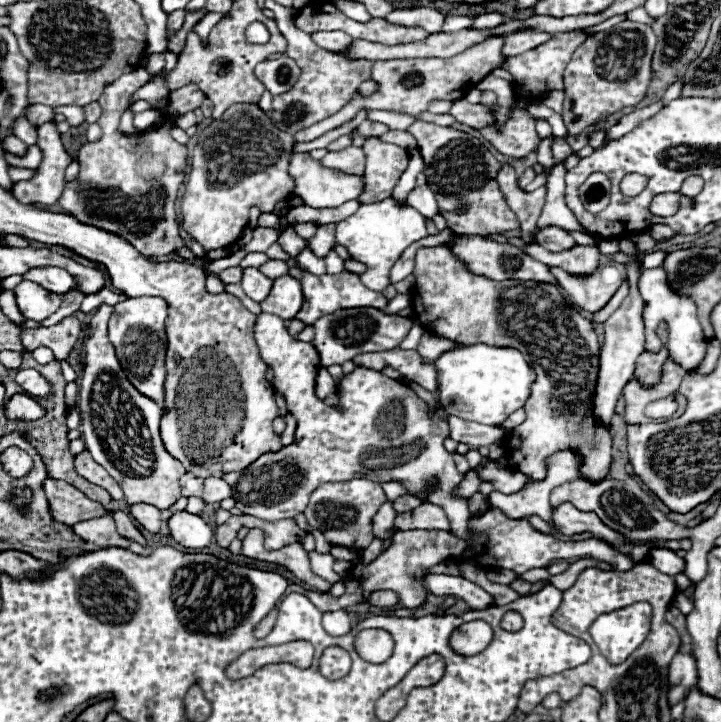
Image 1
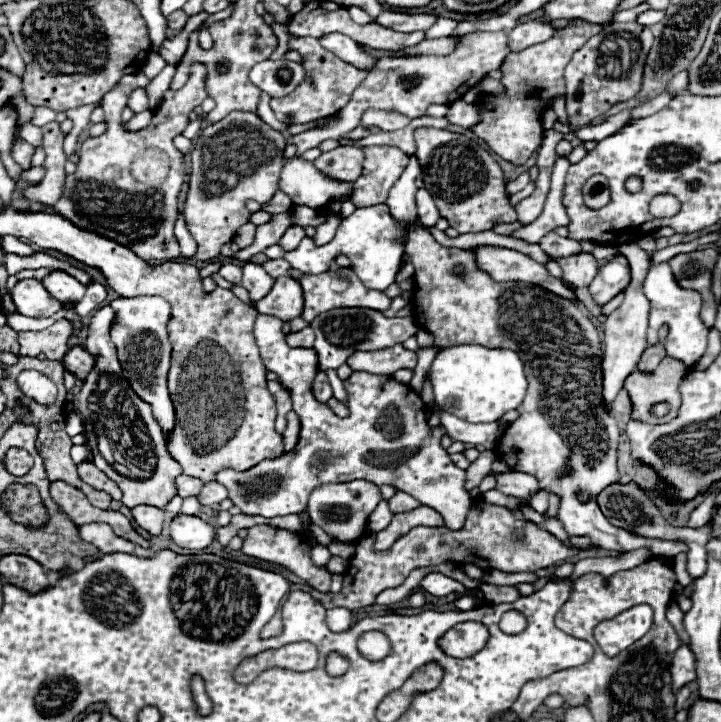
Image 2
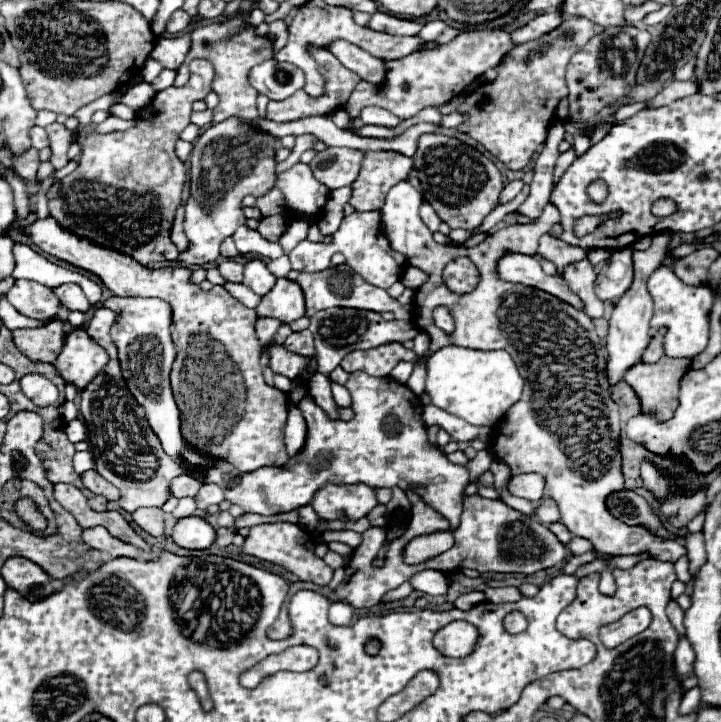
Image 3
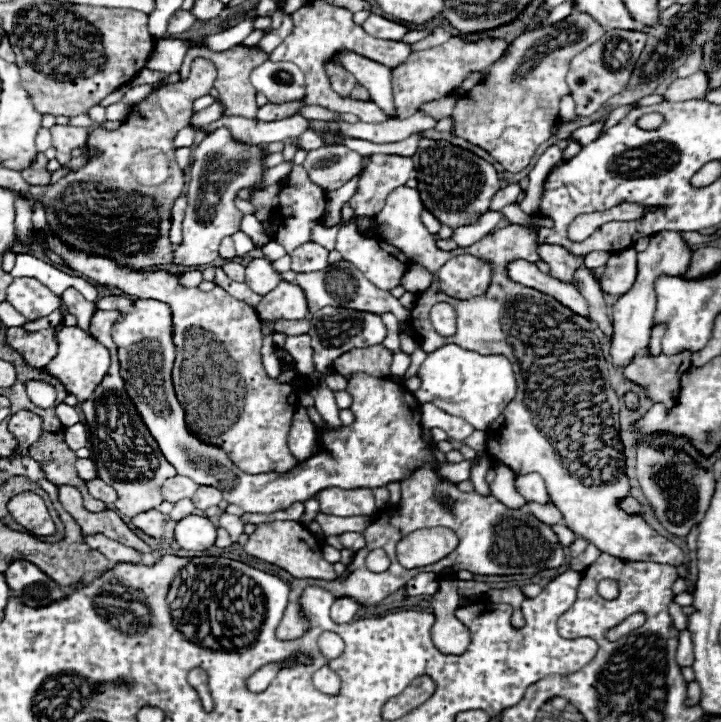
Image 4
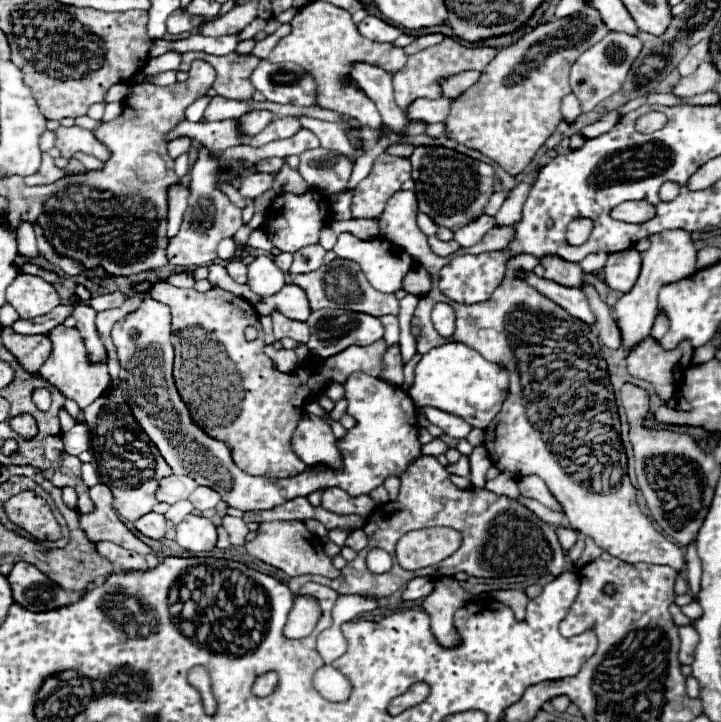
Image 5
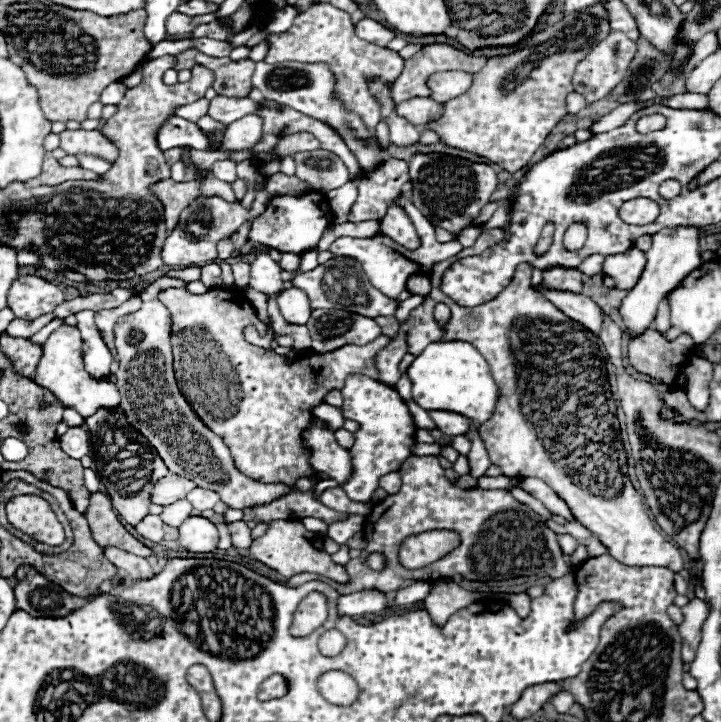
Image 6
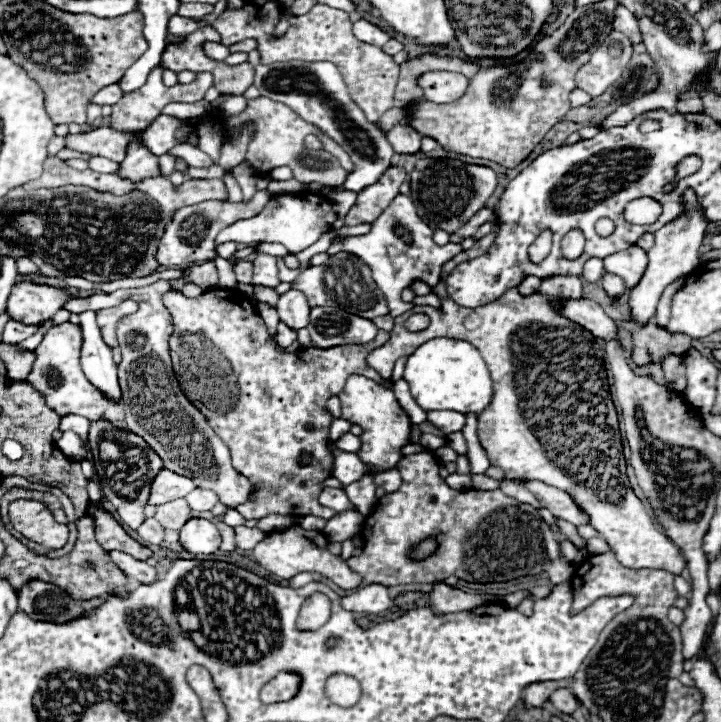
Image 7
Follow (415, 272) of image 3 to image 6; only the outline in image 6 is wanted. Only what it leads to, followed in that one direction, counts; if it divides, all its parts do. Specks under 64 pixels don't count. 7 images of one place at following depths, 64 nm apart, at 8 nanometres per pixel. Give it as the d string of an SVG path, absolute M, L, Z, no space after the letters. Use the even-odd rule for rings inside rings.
M414 276L414 278L410 278L410 280L406 282L406 290L408 290L410 294L426 296L426 294L430 292L430 288L432 288L432 284L430 284L430 280L428 280L426 276Z

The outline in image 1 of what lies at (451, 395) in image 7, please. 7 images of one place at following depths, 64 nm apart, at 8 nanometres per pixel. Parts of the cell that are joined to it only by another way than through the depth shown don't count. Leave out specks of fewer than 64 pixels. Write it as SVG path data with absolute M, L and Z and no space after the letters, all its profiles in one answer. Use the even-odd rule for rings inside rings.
M488 344L460 346L444 352L436 360L438 370L438 400L450 414L486 426L502 426L502 422L524 406L530 396L530 386L536 380L534 370L524 354L516 348L496 348Z

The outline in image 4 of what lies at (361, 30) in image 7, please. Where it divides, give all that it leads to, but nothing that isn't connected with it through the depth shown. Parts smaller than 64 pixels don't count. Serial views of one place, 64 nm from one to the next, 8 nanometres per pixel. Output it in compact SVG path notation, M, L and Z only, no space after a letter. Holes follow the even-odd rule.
M370 14L370 18L362 24L362 28L370 36L380 36L382 40L400 40L404 34L410 32L408 26L392 22L392 20L386 20L386 18L378 16L378 14Z

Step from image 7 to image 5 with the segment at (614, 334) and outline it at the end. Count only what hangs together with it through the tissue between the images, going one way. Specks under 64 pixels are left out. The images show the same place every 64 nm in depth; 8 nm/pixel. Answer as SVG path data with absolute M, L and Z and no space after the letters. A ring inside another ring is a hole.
M532 270L530 272L518 272L518 276L522 280L526 280L532 288L536 288L540 294L548 296L550 300L556 300L556 304L560 304L564 310L572 312L572 316L584 320L586 324L596 322L596 318L594 318L594 314L590 310L590 304L588 304L588 300L586 300L582 290L556 284L554 280L548 280L544 276L536 276Z

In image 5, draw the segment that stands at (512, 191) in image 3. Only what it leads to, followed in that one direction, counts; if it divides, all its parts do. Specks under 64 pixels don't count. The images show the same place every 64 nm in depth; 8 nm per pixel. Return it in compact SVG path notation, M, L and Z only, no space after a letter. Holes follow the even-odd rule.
M504 190L504 192L494 192L492 196L490 196L490 202L486 204L486 208L484 208L484 214L490 214L490 216L494 216L500 208L502 208L502 204L506 202L506 198L512 194L512 190Z

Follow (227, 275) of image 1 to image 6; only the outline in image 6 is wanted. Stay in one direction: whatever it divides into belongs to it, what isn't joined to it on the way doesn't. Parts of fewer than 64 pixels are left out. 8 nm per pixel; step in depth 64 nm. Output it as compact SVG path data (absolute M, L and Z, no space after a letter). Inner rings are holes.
M234 262L232 264L232 276L234 276L234 282L238 286L248 286L248 280L250 280L250 264Z

